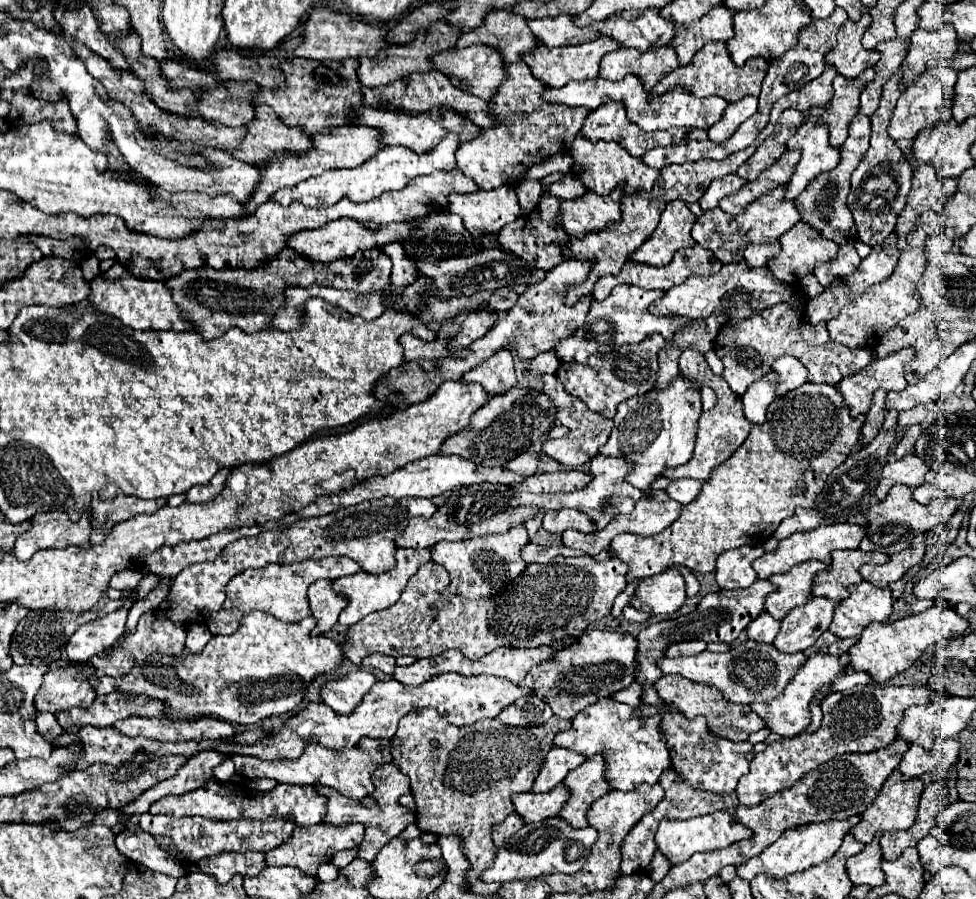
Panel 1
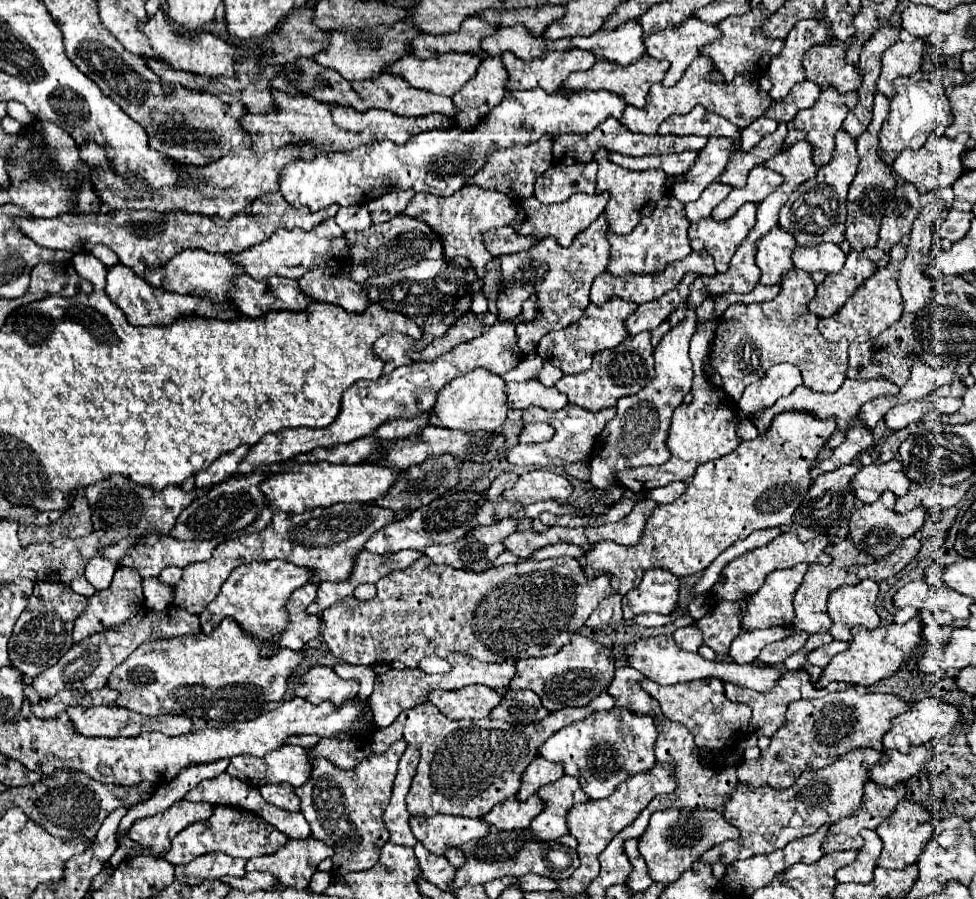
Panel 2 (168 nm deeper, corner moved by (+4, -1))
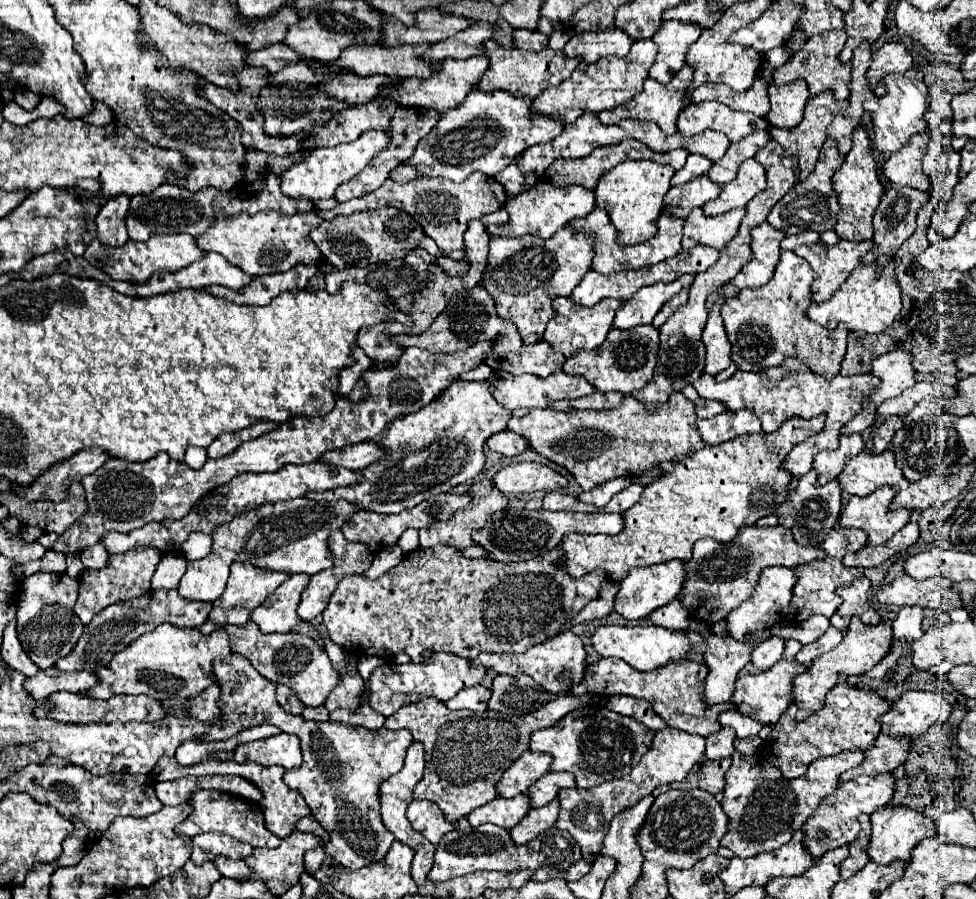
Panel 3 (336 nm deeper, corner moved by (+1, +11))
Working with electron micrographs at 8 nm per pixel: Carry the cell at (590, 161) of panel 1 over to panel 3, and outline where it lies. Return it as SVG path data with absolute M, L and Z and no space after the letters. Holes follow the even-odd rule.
M624 161L604 173L594 191L596 203L600 209L604 209L616 225L618 241L622 245L638 245L648 241L656 231L656 219L662 211L662 199L670 189L670 179L674 171L668 165L658 165L654 161Z

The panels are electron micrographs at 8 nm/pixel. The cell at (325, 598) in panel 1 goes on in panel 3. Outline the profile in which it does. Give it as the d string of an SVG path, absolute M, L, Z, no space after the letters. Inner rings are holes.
M292 575L288 577L264 603L262 607L256 607L252 611L254 623L264 633L288 633L294 631L300 623L300 617L296 615L300 593L308 585L310 575Z

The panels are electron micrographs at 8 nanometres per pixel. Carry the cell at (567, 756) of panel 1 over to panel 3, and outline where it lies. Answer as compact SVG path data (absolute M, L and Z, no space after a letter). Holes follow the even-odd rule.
M524 751L524 755L520 755L520 759L516 759L516 763L512 763L512 767L504 771L504 775L500 777L500 783L496 785L498 795L516 797L520 793L526 793L532 781L548 773L550 763L552 763L552 757L546 753Z

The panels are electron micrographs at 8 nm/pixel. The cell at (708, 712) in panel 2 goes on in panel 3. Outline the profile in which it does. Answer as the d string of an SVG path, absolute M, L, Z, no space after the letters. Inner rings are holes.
M600 659L594 665L588 665L584 671L582 683L574 683L570 693L580 697L580 695L598 695L598 697L608 697L608 695L630 695L636 699L646 699L656 715L664 719L668 727L702 735L708 737L710 733L716 733L720 729L718 723L718 713L726 709L734 709L732 703L722 703L716 707L706 707L704 703L704 679L708 675L708 667L704 663L694 663L694 661L684 661L684 663L668 663L668 667L660 667L660 671L636 671L622 659Z

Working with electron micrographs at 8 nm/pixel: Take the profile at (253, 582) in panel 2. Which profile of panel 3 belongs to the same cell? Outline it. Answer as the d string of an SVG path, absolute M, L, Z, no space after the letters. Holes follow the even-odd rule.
M232 563L226 589L224 589L222 597L218 597L218 599L212 603L212 611L210 611L206 623L204 623L202 627L198 627L200 633L210 635L212 631L216 631L216 629L222 627L222 625L246 625L248 619L250 619L250 611L256 609L260 603L264 603L264 599L266 599L284 579L288 579L286 573L260 569L260 567L250 565L250 563Z

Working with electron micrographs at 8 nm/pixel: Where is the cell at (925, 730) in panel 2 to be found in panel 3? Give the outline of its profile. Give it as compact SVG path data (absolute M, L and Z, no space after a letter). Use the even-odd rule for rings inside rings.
M906 691L892 709L880 717L882 733L892 737L918 737L934 723L944 723L952 713L952 705L930 691Z

